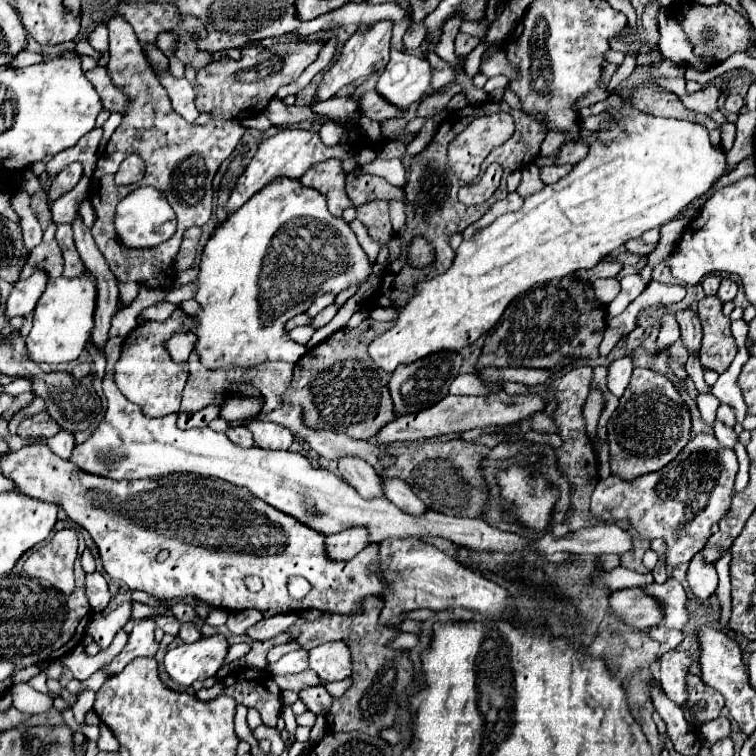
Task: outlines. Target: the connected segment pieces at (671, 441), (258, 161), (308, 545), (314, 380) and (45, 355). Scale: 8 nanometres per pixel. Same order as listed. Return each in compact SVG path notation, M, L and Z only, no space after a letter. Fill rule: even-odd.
M633 369L631 383L619 399L619 407L613 413L607 431L611 473L633 479L635 475L659 471L679 455L691 439L691 415L669 379L649 369Z
M287 129L287 131L279 131L277 135L265 139L257 153L253 155L253 159L249 161L245 173L237 179L227 203L225 203L225 213L227 217L233 215L241 205L245 205L257 191L261 191L263 187L267 187L271 181L279 179L279 177L287 177L287 179L299 179L303 175L303 171L307 171L307 167L311 167L311 163L319 163L323 159L336 158L341 161L350 157L351 147L348 143L338 144L328 147L319 139L319 135L315 131L301 131L301 129Z
M35 441L21 447L15 453L1 455L3 471L15 479L19 491L27 497L59 505L67 517L89 531L91 539L99 549L103 569L109 577L123 581L131 591L139 589L155 599L177 599L195 597L209 607L227 611L257 609L263 617L277 613L295 613L301 609L315 607L331 613L353 613L359 609L363 597L383 595L379 579L375 579L375 551L379 545L367 545L349 561L331 561L323 553L325 537L315 535L311 527L295 523L289 515L267 507L261 499L255 499L245 487L223 483L221 479L203 479L203 475L163 475L159 479L141 481L113 481L97 475L79 471L71 461L57 457L45 441ZM167 549L169 557L163 563L155 561L155 555ZM257 575L263 581L259 593L251 593L245 587L245 577ZM291 577L302 577L311 583L311 591L301 601L291 599L288 581Z
M365 319L359 327L345 327L315 349L307 351L293 369L293 379L283 393L283 401L299 403L303 407L305 423L311 427L339 431L351 435L353 439L359 439L359 435L367 435L367 441L375 439L381 427L395 419L395 411L387 391L391 373L385 373L377 363L373 363L373 359L367 357L367 343L371 343L375 335L387 331L389 325L391 321L381 323Z
M87 273L75 279L59 277L49 281L33 313L33 329L27 335L25 345L27 357L33 359L35 363L49 363L49 365L75 361L85 349L85 343L91 339L95 299L97 299L95 279L89 279Z

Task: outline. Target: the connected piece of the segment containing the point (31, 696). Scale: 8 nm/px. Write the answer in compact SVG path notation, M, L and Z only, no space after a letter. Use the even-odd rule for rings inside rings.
M27 683L13 685L11 695L13 695L13 707L23 713L35 715L35 713L43 713L53 707L53 699L49 695L31 689Z

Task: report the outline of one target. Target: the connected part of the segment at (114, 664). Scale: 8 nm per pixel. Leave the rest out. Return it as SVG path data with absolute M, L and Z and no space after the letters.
M141 619L133 627L133 631L129 633L129 639L127 639L127 645L123 647L123 651L111 663L107 663L103 667L107 677L113 677L119 671L123 671L123 667L135 657L153 657L159 649L159 645L155 643L153 631L155 631L155 621L153 619Z

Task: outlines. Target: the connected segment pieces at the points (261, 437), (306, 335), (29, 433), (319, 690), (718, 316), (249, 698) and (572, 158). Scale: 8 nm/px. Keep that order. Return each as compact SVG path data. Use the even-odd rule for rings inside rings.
M259 419L251 421L249 431L253 433L255 447L261 449L271 449L271 451L288 450L289 445L293 443L293 435L289 433L287 427L277 425L277 423L263 423ZM287 443L287 445L285 445Z
M293 327L293 329L289 331L289 337L291 337L293 341L301 343L301 345L307 345L307 341L313 337L313 333L315 333L313 327Z
M37 413L31 417L25 417L19 427L17 427L17 435L21 439L29 439L29 437L53 437L61 431L61 427L47 417L47 413Z
M313 685L313 687L301 689L299 691L299 699L315 715L325 715L327 707L331 707L331 703L333 703L333 697L327 693L327 689L323 685Z
M703 297L697 305L703 325L701 339L701 367L715 373L725 373L737 355L737 343L731 335L731 319L721 313L719 297Z
M237 667L225 679L217 681L211 689L197 691L197 697L203 701L211 701L219 695L229 695L248 709L257 709L261 713L263 725L277 725L277 715L281 715L279 687L271 679L271 675L267 675L267 671Z
M565 141L555 165L563 165L563 163L575 165L587 155L587 151L589 151L589 147L585 143L581 143L581 141Z

